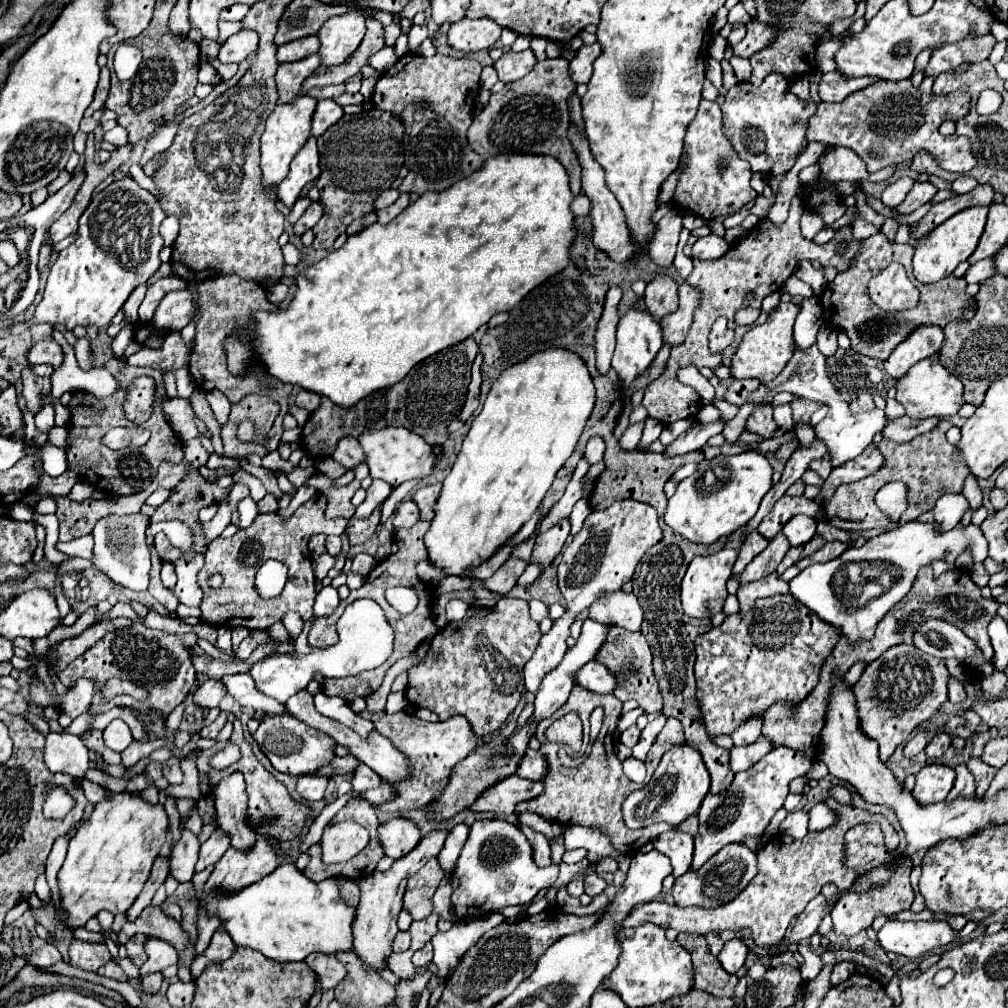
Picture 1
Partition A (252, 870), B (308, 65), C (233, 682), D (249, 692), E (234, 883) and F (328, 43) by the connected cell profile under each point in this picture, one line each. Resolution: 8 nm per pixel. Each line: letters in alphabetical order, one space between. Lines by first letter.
A E
B
C D
F

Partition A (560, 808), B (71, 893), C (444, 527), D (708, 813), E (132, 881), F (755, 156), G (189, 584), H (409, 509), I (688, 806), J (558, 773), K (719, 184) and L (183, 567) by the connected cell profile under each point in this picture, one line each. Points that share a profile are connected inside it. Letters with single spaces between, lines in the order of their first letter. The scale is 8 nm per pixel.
A J
B E
C
D
F
G L
H
I
K

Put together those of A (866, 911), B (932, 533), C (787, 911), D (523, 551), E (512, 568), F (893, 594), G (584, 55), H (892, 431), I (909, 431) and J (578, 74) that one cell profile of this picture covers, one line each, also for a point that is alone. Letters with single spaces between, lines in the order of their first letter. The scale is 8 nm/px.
A
B F
C
D
E
G J
H I

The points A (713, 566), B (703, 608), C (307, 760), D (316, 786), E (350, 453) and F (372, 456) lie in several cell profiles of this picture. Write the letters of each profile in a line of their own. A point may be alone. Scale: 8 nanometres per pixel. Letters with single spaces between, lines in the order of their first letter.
A B
C
D
E
F

